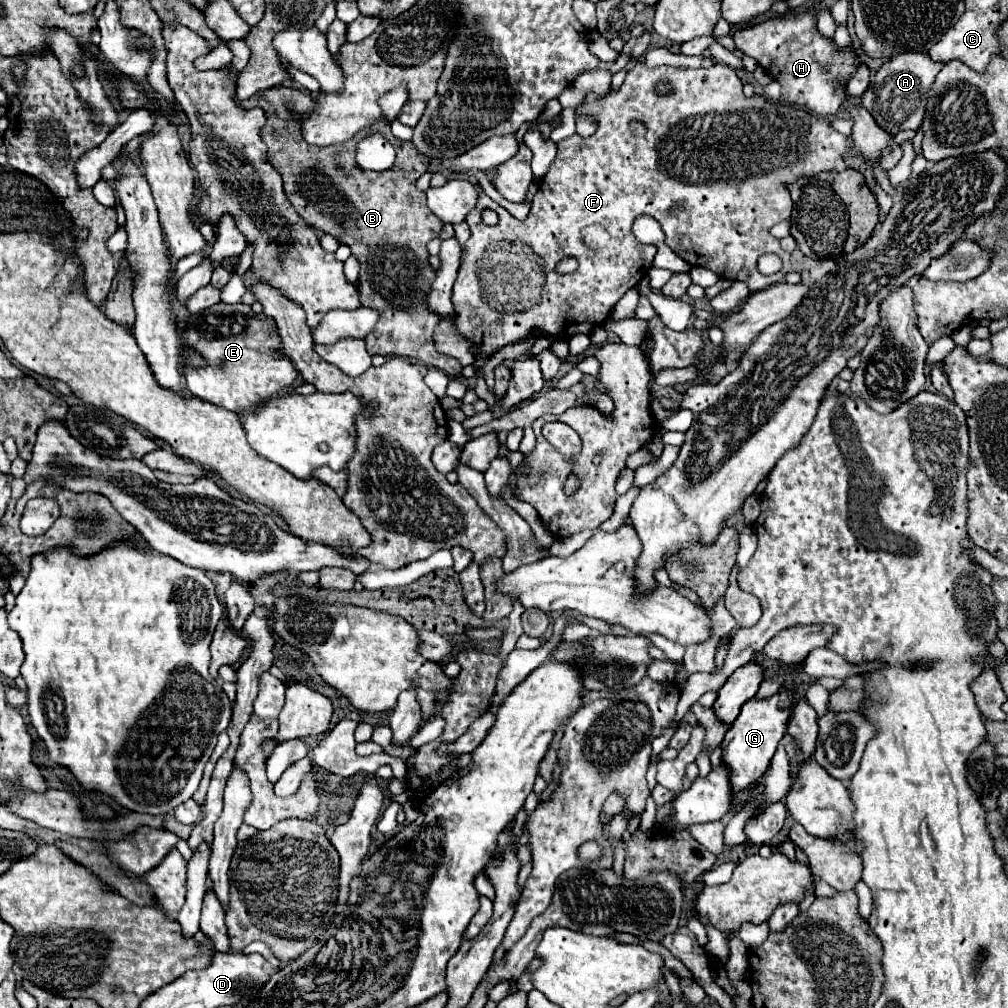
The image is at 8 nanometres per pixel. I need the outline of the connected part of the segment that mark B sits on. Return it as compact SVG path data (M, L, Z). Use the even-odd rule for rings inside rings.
M275 87L259 91L249 99L235 95L235 103L243 109L261 107L265 111L267 121L259 135L267 145L269 163L281 173L285 195L297 213L311 227L347 245L359 259L359 301L363 307L379 311L379 323L365 337L369 355L411 357L451 377L459 377L459 361L435 351L433 329L441 317L425 307L425 295L435 277L427 261L427 241L439 237L445 223L429 211L425 193L415 187L415 181L427 171L415 147L409 141L393 139L397 149L393 167L381 173L363 171L355 161L357 139L329 147L309 145L303 139L301 127L293 121L289 109L311 109L311 97L305 91Z

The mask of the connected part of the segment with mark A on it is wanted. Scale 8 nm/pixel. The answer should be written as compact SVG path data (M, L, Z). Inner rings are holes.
M901 53L887 59L875 73L873 83L863 93L863 107L873 115L875 123L883 127L891 139L901 129L919 129L927 107L927 91L931 89L943 63L933 63L925 53Z

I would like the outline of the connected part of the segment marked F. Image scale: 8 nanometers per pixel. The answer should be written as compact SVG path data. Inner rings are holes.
M639 61L625 77L625 83L619 91L615 93L609 93L607 97L603 99L597 99L593 93L587 95L587 101L577 107L577 117L583 115L583 113L591 113L591 115L597 115L599 117L599 129L593 137L579 137L579 135L573 135L573 137L567 137L563 139L561 143L557 143L557 157L555 161L551 163L551 169L547 171L547 175L539 181L539 191L533 199L533 207L527 215L525 221L519 221L515 219L513 215L509 215L503 207L499 207L493 199L489 199L483 191L481 191L481 197L479 197L479 203L475 205L475 209L467 215L467 225L471 229L471 237L465 245L465 253L463 253L463 261L461 261L461 267L459 267L459 275L453 283L453 295L451 295L451 301L453 301L453 307L455 307L455 329L457 333L467 339L471 345L473 345L473 353L475 355L487 355L491 357L495 351L499 351L501 347L509 345L509 343L517 343L525 337L535 337L535 335L543 335L543 337L553 337L553 339L565 339L569 341L573 335L579 335L579 333L585 333L589 335L595 327L603 325L611 313L611 309L615 307L615 303L631 289L631 287L637 287L639 281L647 275L647 271L651 269L653 265L653 259L655 259L655 253L657 253L657 245L643 245L635 239L633 235L633 223L639 215L649 215L653 219L657 219L661 223L661 229L665 233L665 245L675 253L679 255L681 259L685 259L689 265L693 267L705 267L705 269L711 269L713 273L717 273L719 277L723 279L731 279L731 281L743 281L747 283L747 287L751 291L761 291L769 285L775 285L779 281L783 281L783 277L787 275L789 271L789 253L785 253L781 247L779 247L779 239L775 239L769 229L779 223L779 221L785 221L791 217L791 197L789 197L789 191L783 187L783 181L797 181L801 177L813 177L821 171L831 171L835 169L835 161L845 157L849 153L849 145L847 145L847 137L843 137L841 133L833 131L829 127L829 121L823 119L823 117L817 117L817 115L811 115L803 109L797 109L797 107L791 107L791 105L783 105L783 103L773 103L769 101L767 97L763 95L753 95L753 97L745 97L743 95L743 83L739 81L739 77L735 75L735 69L723 65L723 63L715 63L713 67L709 69L679 69L679 67L655 67L655 69L649 69L643 61ZM665 79L667 83L673 85L673 93L671 95L657 95L655 93L655 85ZM631 121L639 121L647 127L647 133L645 135L633 135L633 129L631 129ZM673 207L683 207L679 213L671 213ZM485 209L493 209L497 215L499 215L499 221L497 225L485 225L481 215ZM765 253L777 253L781 259L783 259L783 269L775 275L761 275L757 271L757 257L765 255ZM563 257L575 257L577 263L579 263L579 269L581 271L573 271L569 275L559 275L557 273L557 263L563 259ZM553 275L553 287L547 287L547 281L551 279Z

